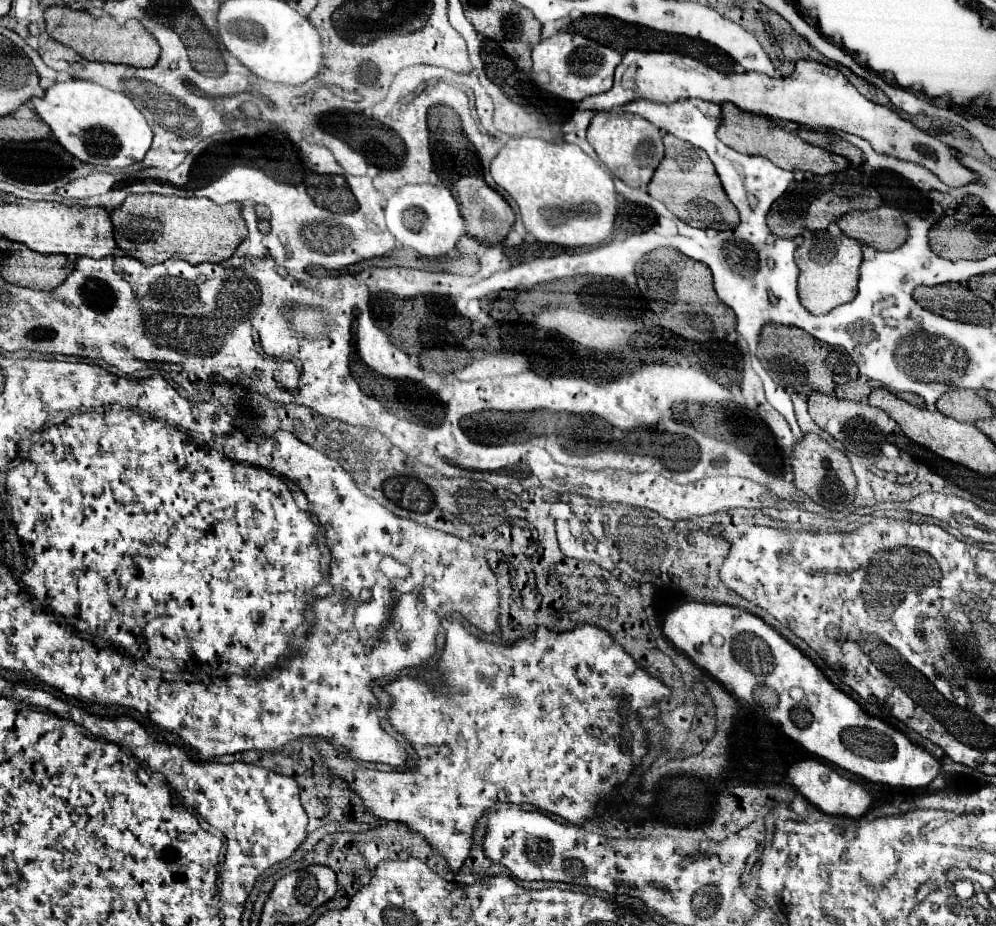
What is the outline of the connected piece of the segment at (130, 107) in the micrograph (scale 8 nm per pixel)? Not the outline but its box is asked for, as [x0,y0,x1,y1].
[30,79,152,167]

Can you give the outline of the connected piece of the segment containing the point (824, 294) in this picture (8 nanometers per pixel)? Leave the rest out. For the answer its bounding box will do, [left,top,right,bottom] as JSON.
[796,233,862,315]

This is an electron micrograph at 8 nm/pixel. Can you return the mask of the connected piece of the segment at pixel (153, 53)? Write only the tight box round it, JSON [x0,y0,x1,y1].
[44,7,160,67]

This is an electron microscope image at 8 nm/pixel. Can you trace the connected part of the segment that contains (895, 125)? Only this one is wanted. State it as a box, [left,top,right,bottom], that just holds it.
[578,51,978,187]

